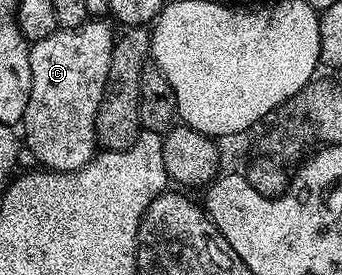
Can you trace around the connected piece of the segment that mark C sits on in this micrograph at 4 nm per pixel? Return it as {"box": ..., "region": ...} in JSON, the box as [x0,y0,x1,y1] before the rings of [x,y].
{"box":[21,19,117,173],"region":[[[89,19],[79,29],[59,28],[46,39],[30,42],[31,98],[25,107],[21,125],[27,128],[26,148],[27,145],[31,148],[32,155],[39,160],[36,162],[44,169],[53,169],[57,173],[77,173],[95,158],[95,117],[109,82],[111,56],[117,40],[116,30],[111,30],[110,24],[112,22],[107,19]]]}

